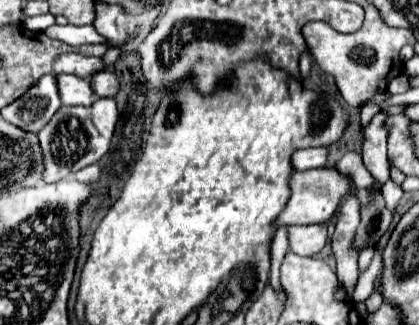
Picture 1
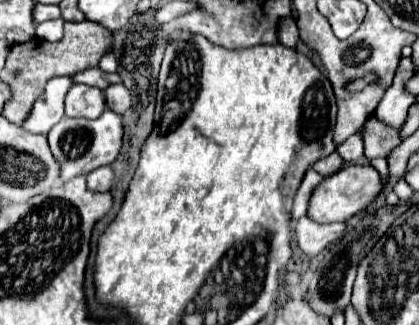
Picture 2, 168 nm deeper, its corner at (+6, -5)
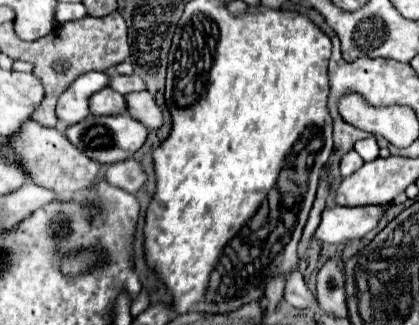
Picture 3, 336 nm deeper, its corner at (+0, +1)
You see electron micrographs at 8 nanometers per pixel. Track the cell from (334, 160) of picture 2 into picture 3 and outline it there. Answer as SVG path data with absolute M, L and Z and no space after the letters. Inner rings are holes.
M350 150L340 158L340 174L342 176L350 176L352 172L356 172L360 166L364 164L364 160L358 156L358 152Z

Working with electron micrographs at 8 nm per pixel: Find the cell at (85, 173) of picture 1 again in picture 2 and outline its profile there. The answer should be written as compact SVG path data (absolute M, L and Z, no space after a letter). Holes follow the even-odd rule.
M110 166L96 168L94 172L88 174L88 188L98 190L98 192L110 192L114 184L114 172Z

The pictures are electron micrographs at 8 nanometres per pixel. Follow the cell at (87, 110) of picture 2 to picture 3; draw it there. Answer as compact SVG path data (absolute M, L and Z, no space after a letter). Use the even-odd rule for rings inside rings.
M102 88L88 98L90 114L122 114L126 112L126 100L112 88Z

